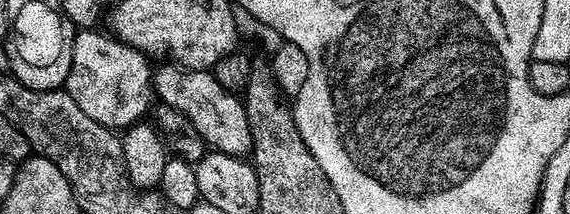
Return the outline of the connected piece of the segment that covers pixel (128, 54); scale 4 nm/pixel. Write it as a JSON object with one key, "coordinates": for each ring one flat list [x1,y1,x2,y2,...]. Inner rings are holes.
{"coordinates":[[94,29,80,30,75,36,69,90,77,97,77,101,81,101,81,105,85,105,85,109,89,109,89,113,95,115,96,119,100,121,127,119,130,115,138,116,139,110,146,105,148,99,152,98,151,71,153,71,153,64,141,53,115,43,112,39,107,39]]}

